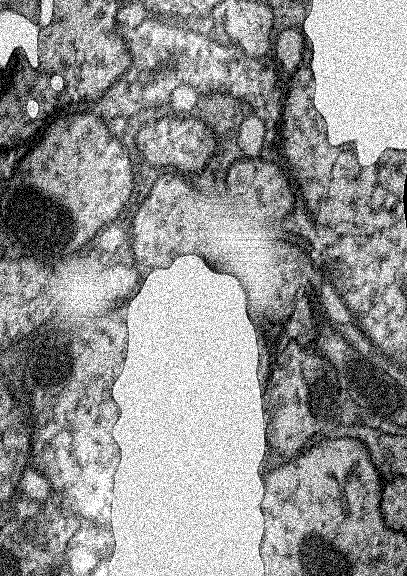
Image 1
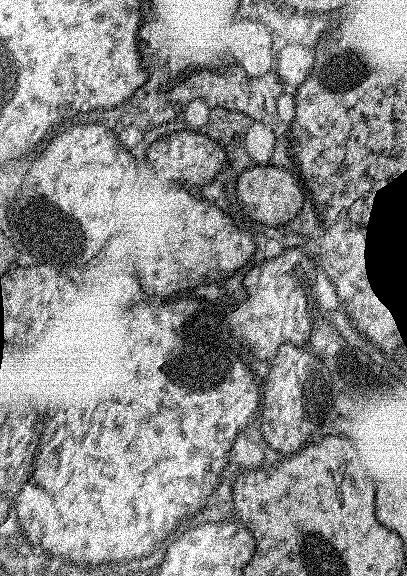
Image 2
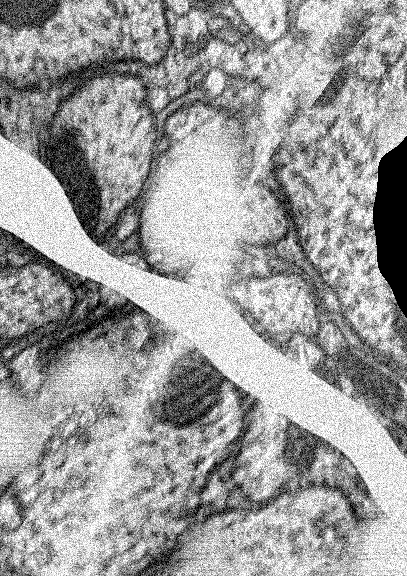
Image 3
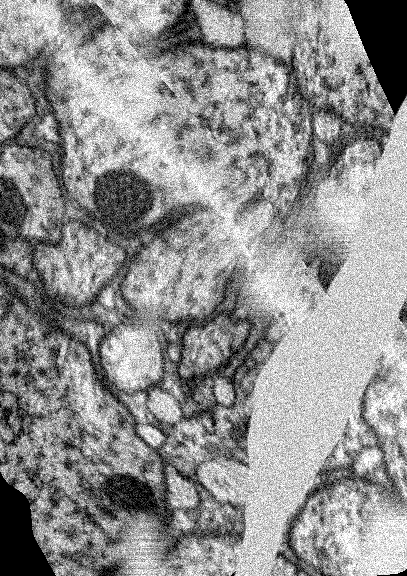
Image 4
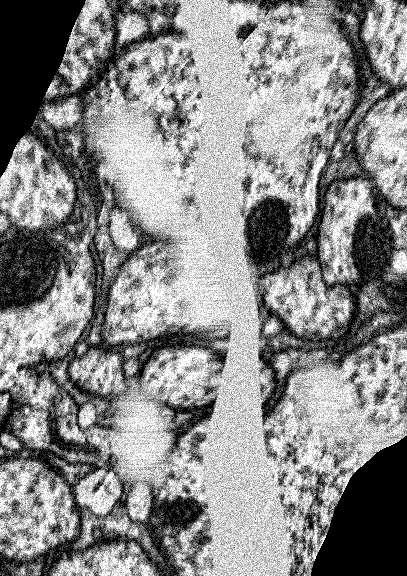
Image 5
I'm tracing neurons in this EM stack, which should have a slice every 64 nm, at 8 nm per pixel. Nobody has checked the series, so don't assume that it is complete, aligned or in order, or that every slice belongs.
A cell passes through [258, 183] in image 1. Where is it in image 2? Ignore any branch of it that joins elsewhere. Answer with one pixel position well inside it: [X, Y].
[271, 195]

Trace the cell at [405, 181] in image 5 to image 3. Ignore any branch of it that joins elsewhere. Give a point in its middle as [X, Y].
[287, 572]

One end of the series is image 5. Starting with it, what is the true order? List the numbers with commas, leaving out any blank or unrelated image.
5, 4, 3, 2, 1

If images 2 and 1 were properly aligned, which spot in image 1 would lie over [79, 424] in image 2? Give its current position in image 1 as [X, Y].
[72, 418]

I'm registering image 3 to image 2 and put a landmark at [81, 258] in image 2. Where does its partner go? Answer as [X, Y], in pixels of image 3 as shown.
[92, 228]

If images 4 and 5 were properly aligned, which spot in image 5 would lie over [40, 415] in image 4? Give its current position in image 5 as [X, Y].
[325, 445]

